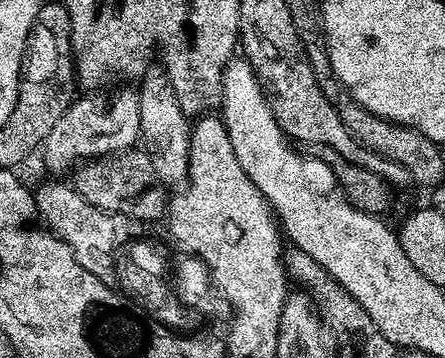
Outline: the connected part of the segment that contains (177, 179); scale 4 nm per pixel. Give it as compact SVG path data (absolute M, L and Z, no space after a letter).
M146 67L138 85L141 140L157 177L166 185L182 185L188 179L191 122L179 106L177 92L164 67Z

